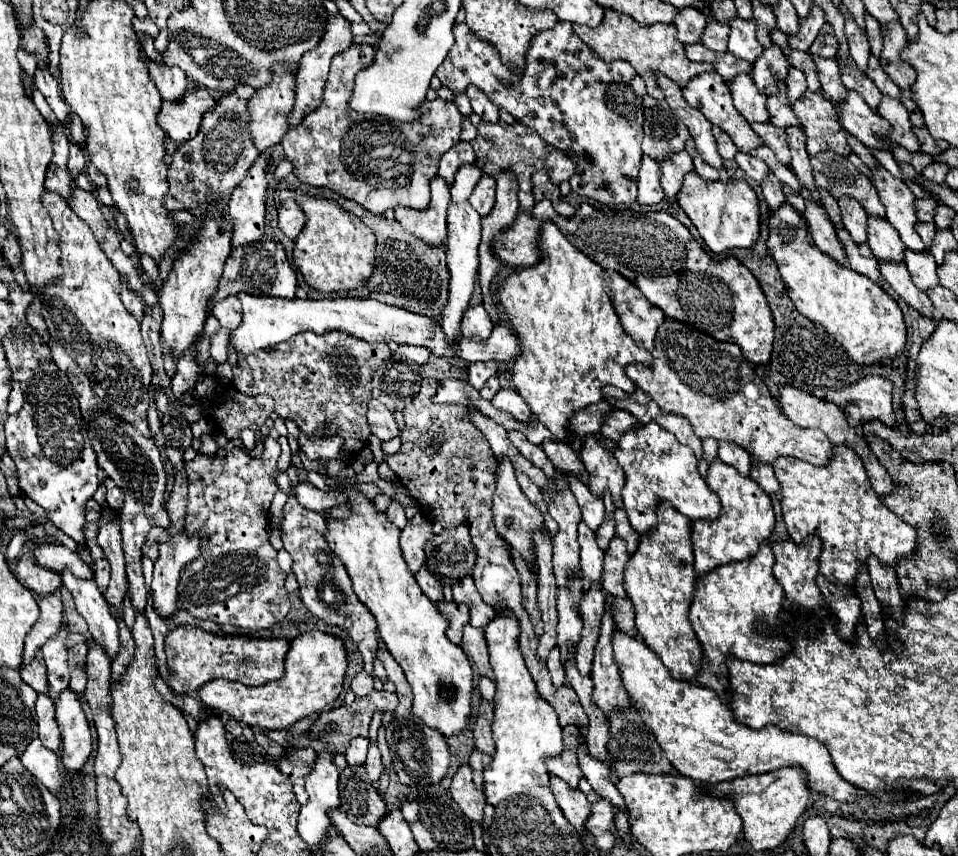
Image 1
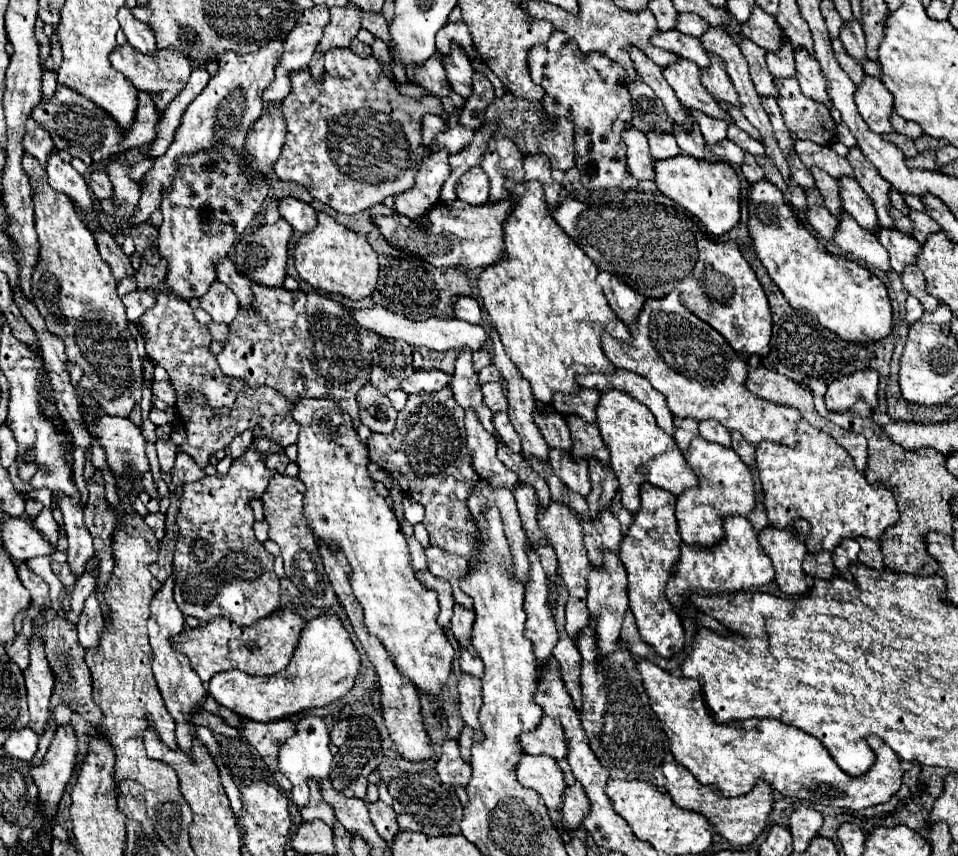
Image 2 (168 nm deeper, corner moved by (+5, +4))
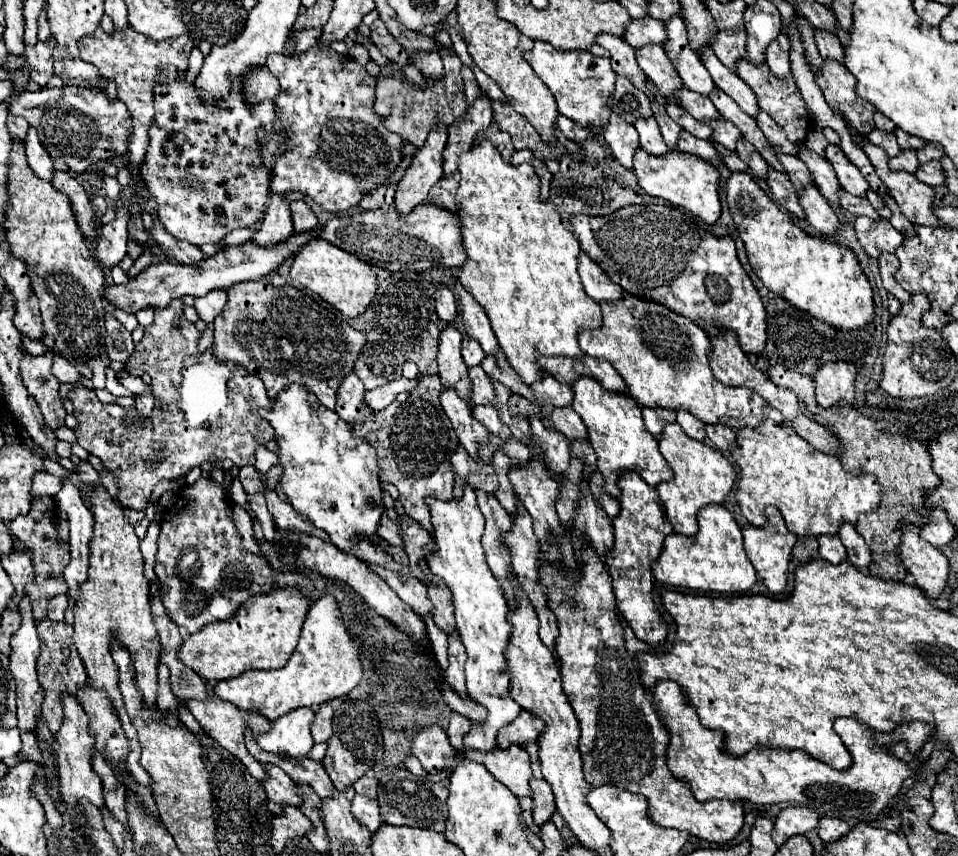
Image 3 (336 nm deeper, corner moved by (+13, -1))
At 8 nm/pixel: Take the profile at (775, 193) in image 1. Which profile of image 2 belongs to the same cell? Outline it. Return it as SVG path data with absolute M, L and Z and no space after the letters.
M746 154L746 162L742 164L742 172L744 172L744 176L746 176L752 184L756 184L756 182L760 182L760 180L764 178L764 170L756 164L756 160L754 160L752 154Z

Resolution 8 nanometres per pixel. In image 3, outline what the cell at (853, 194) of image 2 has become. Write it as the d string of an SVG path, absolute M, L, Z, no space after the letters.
M800 143L800 149L798 149L798 157L806 163L808 171L812 173L812 179L814 179L814 185L820 189L820 193L832 203L832 205L838 205L838 189L840 189L840 183L836 179L836 173L830 165L828 159L812 153L810 149L806 149L802 143Z

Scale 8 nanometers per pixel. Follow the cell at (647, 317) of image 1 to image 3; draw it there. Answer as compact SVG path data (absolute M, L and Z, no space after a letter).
M580 251L578 255L578 273L582 279L582 285L596 303L600 301L616 301L622 299L622 289L614 281L606 277L606 273L584 253Z

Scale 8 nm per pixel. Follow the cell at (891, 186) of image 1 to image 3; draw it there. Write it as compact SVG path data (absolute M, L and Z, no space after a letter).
M828 145L826 147L826 159L832 163L832 167L836 169L836 177L840 181L840 187L852 195L858 197L866 197L868 191L868 183L862 177L862 173L846 159L846 155L842 153L842 149L838 145Z

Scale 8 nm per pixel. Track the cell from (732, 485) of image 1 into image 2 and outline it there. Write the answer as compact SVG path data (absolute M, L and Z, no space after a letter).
M700 436L692 440L690 450L684 452L684 456L700 478L700 486L682 492L676 502L676 518L682 544L690 548L716 548L716 544L720 544L724 538L726 516L750 516L754 512L756 492L752 472L734 450L706 442Z

